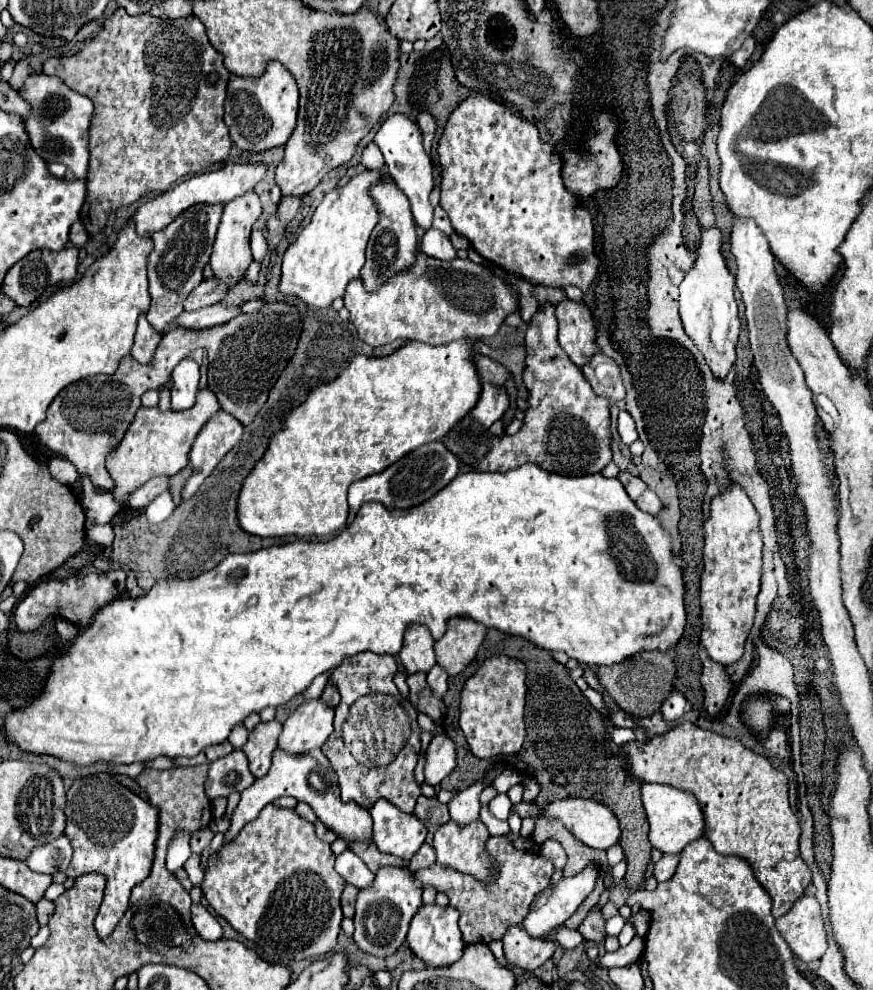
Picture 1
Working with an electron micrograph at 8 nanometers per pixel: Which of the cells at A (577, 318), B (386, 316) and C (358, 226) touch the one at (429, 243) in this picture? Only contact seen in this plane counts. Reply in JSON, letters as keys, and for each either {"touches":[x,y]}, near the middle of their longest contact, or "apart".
{"A":"apart","B":{"touches":[436,258]},"C":"apart"}

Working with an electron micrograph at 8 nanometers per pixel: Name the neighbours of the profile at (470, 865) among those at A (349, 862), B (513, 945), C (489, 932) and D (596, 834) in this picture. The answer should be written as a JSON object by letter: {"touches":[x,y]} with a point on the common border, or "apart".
{"A":"apart","B":"apart","C":{"touches":[469,874]},"D":"apart"}

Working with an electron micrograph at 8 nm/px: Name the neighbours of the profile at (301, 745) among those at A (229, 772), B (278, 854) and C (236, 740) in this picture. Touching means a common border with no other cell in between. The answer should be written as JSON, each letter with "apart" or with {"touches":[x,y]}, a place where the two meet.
{"A":"apart","B":"apart","C":"apart"}

